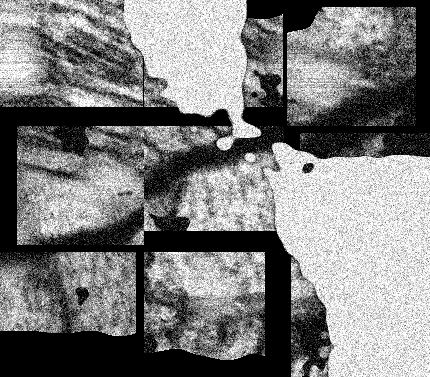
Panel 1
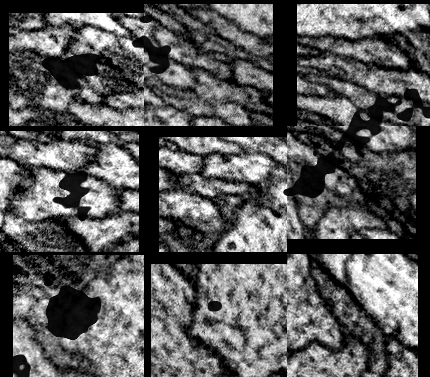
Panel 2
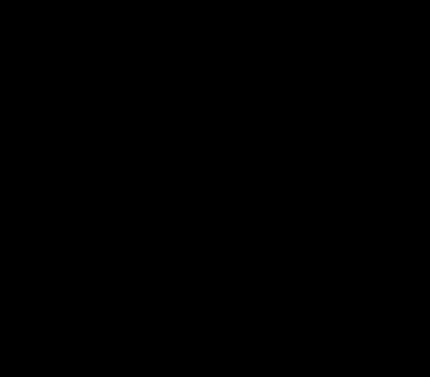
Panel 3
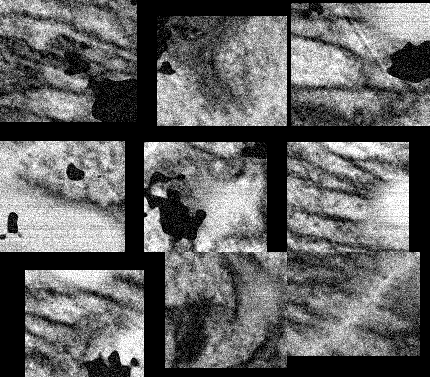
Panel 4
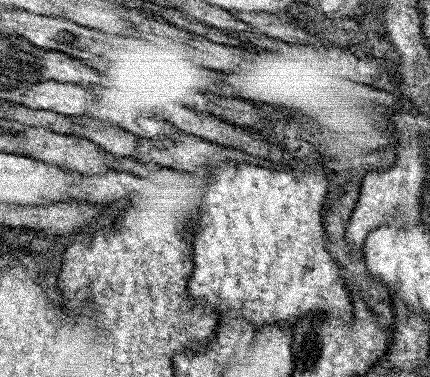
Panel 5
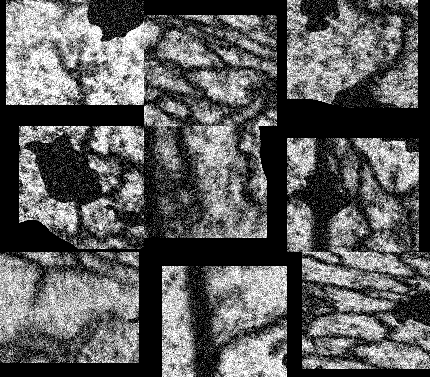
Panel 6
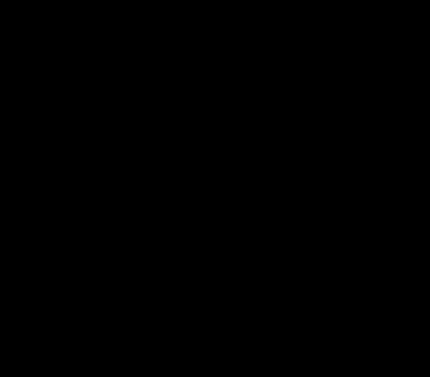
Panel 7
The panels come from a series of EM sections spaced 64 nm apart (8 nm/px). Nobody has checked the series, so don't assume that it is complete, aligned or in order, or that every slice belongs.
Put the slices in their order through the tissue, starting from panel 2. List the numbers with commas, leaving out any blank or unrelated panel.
2, 1, 4, 5, 6

